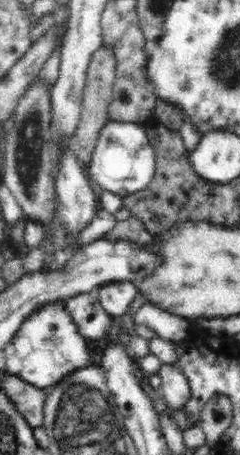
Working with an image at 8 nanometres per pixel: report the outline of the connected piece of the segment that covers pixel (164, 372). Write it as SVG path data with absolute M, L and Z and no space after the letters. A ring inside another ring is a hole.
M161 363L158 375L161 377L159 392L167 405L176 411L184 409L186 399L190 399L190 386L181 368Z

